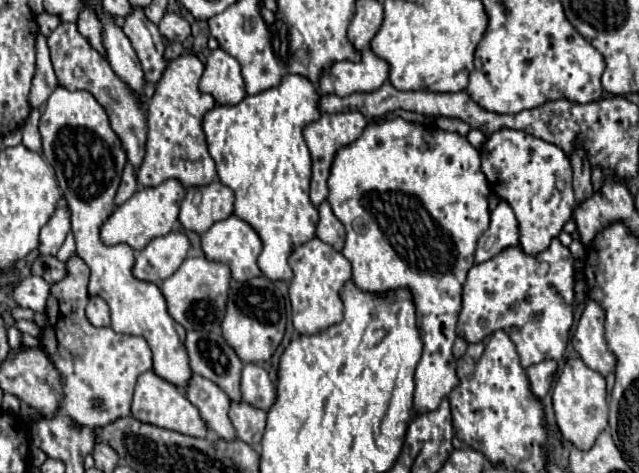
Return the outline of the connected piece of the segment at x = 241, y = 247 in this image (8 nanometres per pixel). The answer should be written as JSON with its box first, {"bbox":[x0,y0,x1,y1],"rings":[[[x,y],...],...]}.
{"bbox":[202,215,262,281],"rings":[[[230,215],[228,219],[214,223],[202,235],[202,251],[204,251],[204,257],[208,261],[220,261],[220,263],[228,265],[230,273],[232,273],[232,279],[236,279],[236,281],[248,281],[248,279],[260,275],[256,259],[262,251],[262,241],[260,241],[258,233],[248,223],[238,219],[236,215]]]}

